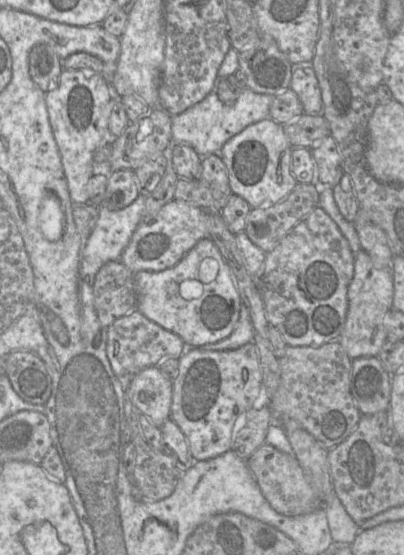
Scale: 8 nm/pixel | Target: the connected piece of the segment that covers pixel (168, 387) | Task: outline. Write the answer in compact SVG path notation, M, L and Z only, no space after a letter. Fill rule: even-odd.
M156 365L133 375L127 396L138 412L160 428L171 419L172 392L173 379Z

